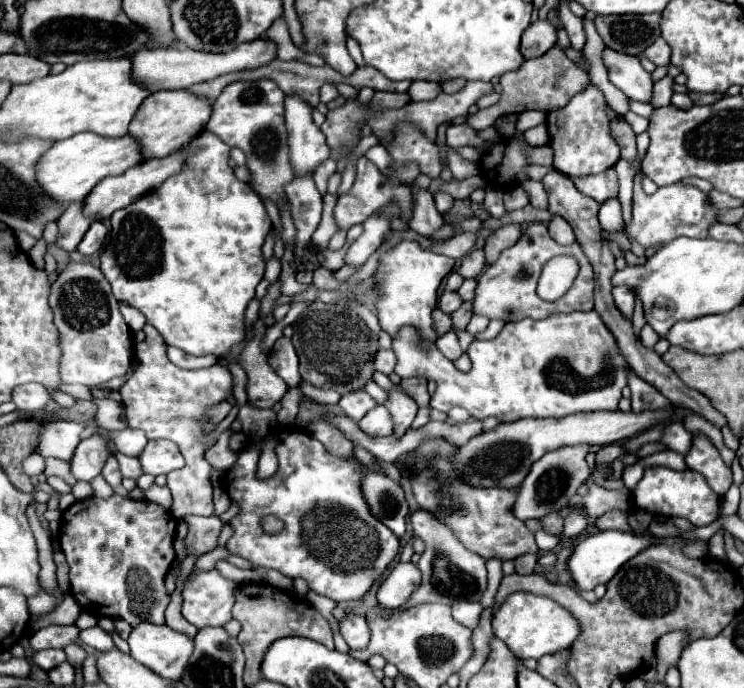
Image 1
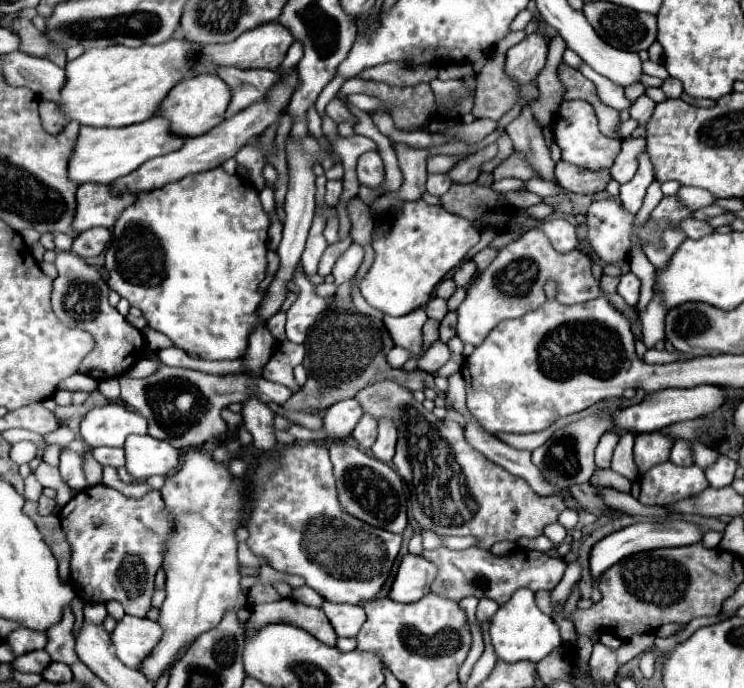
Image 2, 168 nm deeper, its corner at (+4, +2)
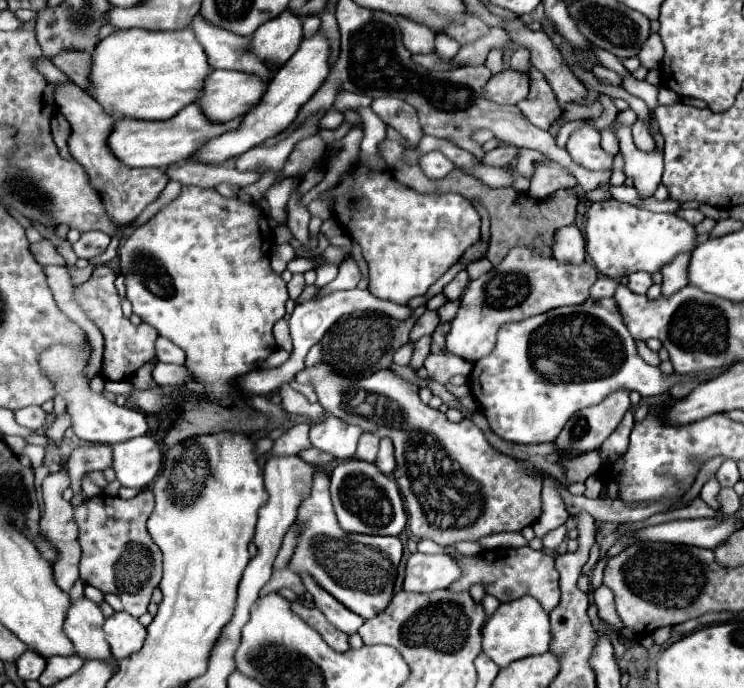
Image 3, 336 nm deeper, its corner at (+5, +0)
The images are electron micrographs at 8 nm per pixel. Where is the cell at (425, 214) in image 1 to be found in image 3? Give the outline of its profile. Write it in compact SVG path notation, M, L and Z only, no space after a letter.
M380 97L372 103L374 113L390 127L394 127L406 141L406 147L416 147L422 139L422 129L418 123L416 109L398 97Z

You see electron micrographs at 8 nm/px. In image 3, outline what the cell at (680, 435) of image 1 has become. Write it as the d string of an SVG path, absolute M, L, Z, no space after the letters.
M710 479L704 487L702 487L702 491L700 491L700 497L702 497L702 501L706 501L712 509L716 509L716 511L720 511L720 501L718 501L718 491L720 491L720 483L716 481L716 479Z

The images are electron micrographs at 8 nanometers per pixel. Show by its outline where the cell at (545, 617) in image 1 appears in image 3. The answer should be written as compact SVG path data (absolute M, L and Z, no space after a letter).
M520 597L516 601L502 603L486 621L482 629L482 651L498 665L508 667L516 659L530 655L542 655L550 645L550 623L548 613L532 597Z

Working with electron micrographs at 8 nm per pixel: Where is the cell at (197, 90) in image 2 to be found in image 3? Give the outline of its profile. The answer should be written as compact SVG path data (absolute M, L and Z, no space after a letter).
M216 69L208 75L198 103L210 121L226 123L228 119L246 115L252 107L256 107L266 87L268 79L256 79L254 75L244 75L240 71Z

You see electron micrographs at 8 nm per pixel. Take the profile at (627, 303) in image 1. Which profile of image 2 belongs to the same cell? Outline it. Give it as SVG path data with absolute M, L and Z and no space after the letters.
M629 271L625 275L621 275L621 283L617 287L617 293L631 305L635 307L637 299L639 299L639 287L641 287L641 281Z

